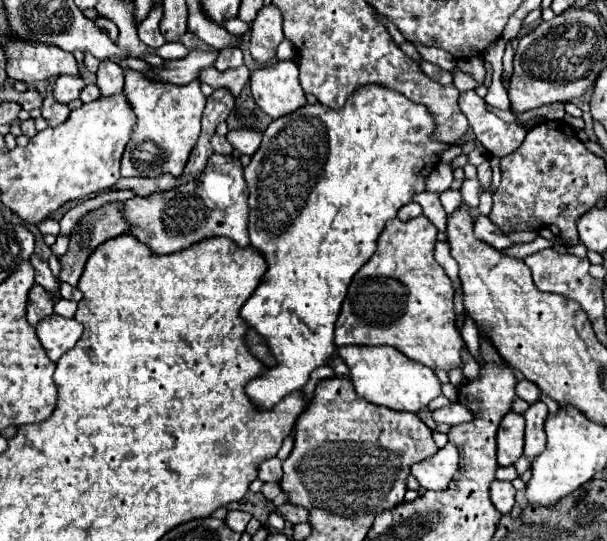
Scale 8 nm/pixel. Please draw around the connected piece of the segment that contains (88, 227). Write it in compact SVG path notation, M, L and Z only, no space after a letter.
M123 202L103 204L101 208L87 212L79 220L83 220L83 232L81 224L73 228L69 238L69 250L59 260L61 262L59 278L69 282L71 286L77 286L89 254L99 244L119 234L125 234L131 228L129 222L123 218Z

